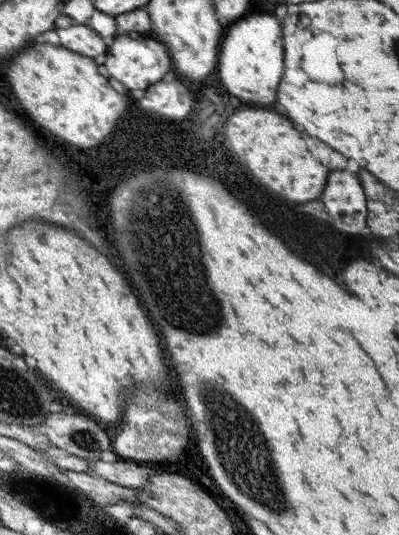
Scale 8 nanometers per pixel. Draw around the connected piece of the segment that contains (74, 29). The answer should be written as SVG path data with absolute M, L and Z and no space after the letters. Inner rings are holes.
M86 24L71 25L69 28L54 29L57 32L57 40L63 48L69 48L73 52L79 52L83 56L99 56L105 54L107 41L97 36Z

